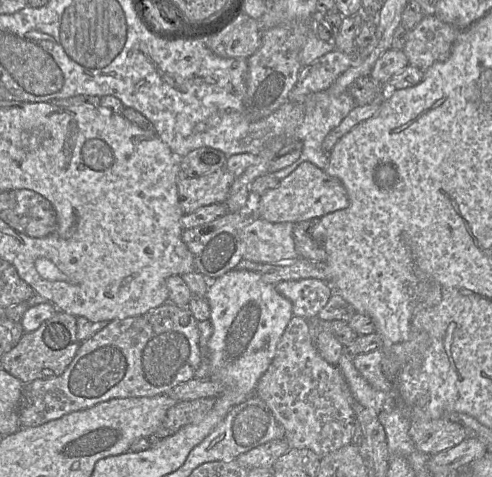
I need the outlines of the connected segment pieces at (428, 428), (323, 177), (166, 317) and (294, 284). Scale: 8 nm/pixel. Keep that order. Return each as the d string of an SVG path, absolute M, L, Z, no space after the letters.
M447 419L412 421L409 435L415 448L430 457L459 445L470 433L458 422Z
M311 162L301 163L290 175L280 180L278 186L252 202L255 217L272 223L299 223L348 207L350 201L342 182Z
M171 301L144 314L109 321L104 328L81 343L73 360L61 375L24 384L19 403L21 428L39 426L114 398L157 396L188 381L195 376L201 362L197 323L188 307L178 306Z
M315 278L281 281L274 286L291 302L293 315L304 319L316 317L333 293L326 281Z

